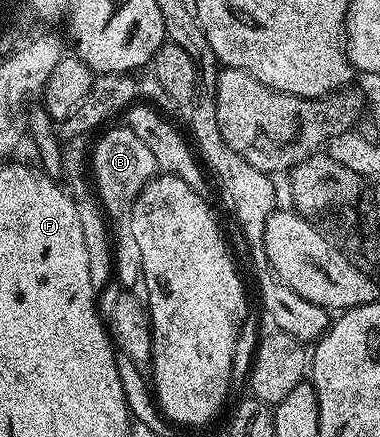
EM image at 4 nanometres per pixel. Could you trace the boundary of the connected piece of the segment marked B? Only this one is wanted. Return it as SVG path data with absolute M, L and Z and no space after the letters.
M124 125L118 127L107 126L98 140L93 140L92 150L89 152L88 167L92 172L92 186L100 200L101 209L112 223L118 219L126 219L127 213L132 213L134 208L134 196L142 191L144 185L149 183L155 175L159 174L160 168L156 157L152 157L152 149L132 133Z

